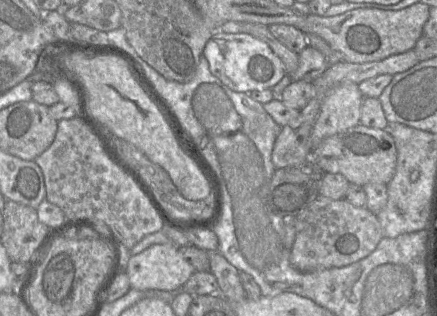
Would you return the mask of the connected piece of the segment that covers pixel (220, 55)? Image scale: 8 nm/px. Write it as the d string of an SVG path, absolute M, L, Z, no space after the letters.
M214 32L205 44L203 57L209 63L211 74L234 92L271 89L286 75L282 61L272 49L247 33Z

